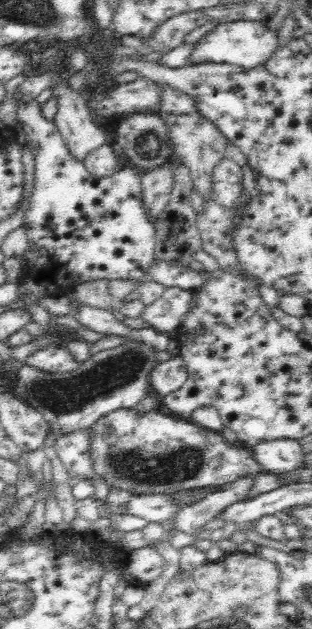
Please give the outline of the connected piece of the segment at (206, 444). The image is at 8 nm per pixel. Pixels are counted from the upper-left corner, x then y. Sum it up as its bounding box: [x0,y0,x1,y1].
[90,409,265,495]

